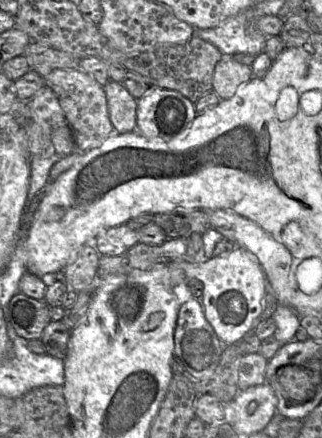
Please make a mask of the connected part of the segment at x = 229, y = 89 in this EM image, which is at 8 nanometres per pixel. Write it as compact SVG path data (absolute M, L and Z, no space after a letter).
M223 55L215 66L212 87L221 100L229 99L252 76L250 66L234 60L232 55Z

